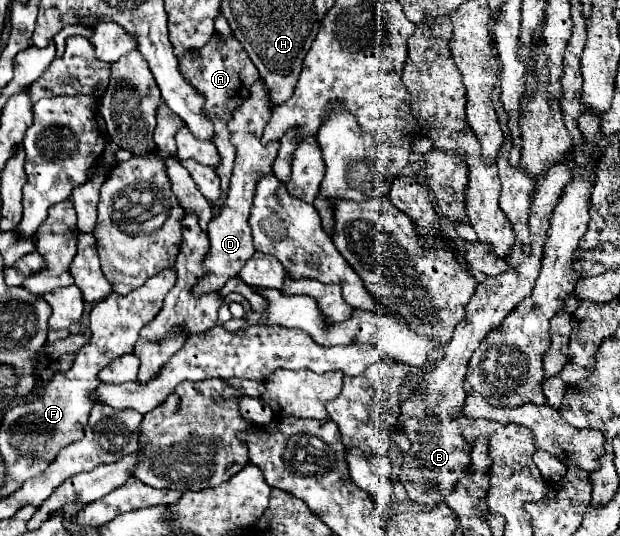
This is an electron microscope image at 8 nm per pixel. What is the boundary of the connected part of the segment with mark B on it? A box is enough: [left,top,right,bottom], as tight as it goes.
[398,151,572,507]

